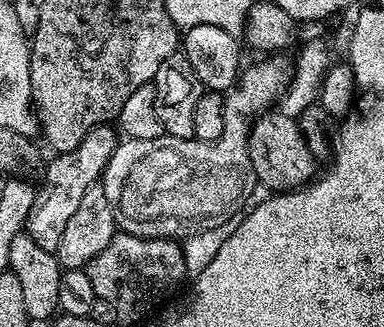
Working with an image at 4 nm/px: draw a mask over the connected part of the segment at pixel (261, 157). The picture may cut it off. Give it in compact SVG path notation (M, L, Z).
M274 113L259 114L250 127L248 152L252 160L254 177L261 185L263 182L270 192L297 190L299 186L307 185L315 177L316 154L310 150L301 128L293 117Z

